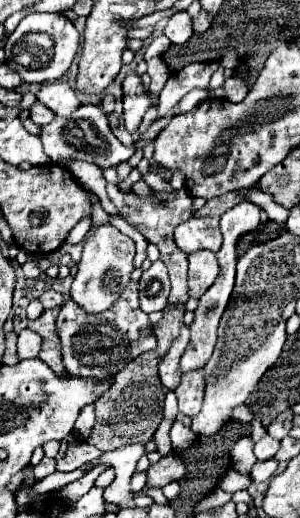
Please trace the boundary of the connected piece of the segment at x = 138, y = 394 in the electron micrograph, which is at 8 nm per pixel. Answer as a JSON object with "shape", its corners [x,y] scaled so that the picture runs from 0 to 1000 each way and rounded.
{"shape":[[[557,583],[543,598],[543,614],[510,629],[517,653],[530,660],[530,672],[517,680],[490,680],[477,687],[457,687],[443,699],[430,699],[377,734],[377,745],[363,761],[343,761],[317,776],[317,822],[290,846],[290,857],[330,865],[330,869],[383,869],[390,861],[417,857],[490,857],[530,815],[543,811],[543,772],[550,772],[550,749],[523,726],[523,703],[530,691],[563,676],[570,656],[597,645],[597,633],[610,625],[610,591],[590,591],[577,583]]]}

